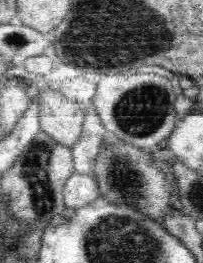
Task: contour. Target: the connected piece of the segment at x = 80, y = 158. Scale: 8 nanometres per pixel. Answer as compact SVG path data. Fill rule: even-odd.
M93 105L88 106L84 111L84 125L80 139L74 141L71 149L74 170L83 175L91 175L101 140L112 134L101 123L101 117L97 115Z

